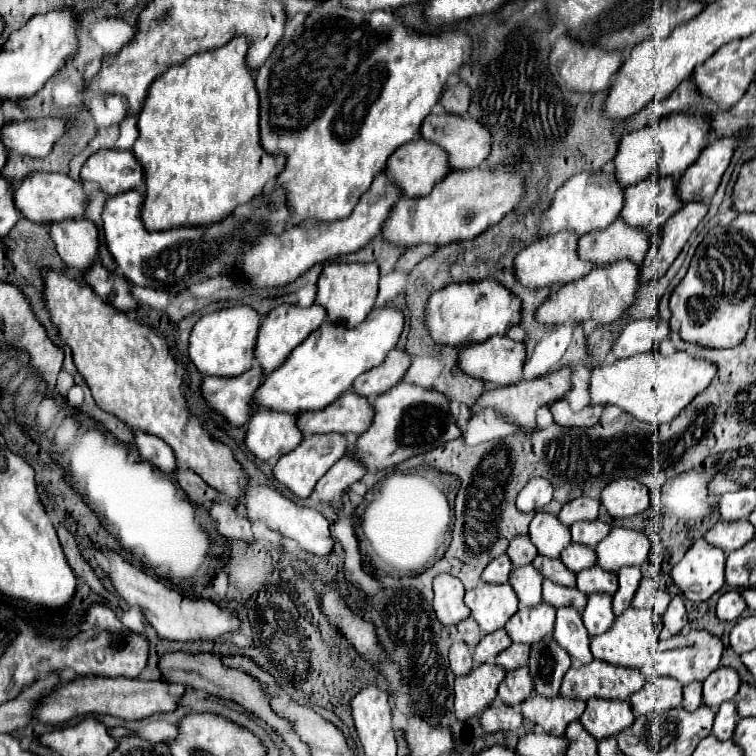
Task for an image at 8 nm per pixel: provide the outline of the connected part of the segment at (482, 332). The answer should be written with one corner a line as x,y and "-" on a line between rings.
485,279
479,283
453,283
445,289
433,293
425,305
425,325
431,339
437,345
471,345
483,343
493,335
505,335
509,327
517,325
521,319
521,301
497,285
497,281

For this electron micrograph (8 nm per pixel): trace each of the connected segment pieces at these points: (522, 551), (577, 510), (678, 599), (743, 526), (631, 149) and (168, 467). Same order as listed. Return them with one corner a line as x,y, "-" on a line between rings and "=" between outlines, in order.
523,535
509,543
507,557
513,567
523,567
523,565
529,565
537,557
537,549
533,549
533,543
529,541
529,537
=
577,497
573,501
569,501
557,515
557,519
571,527
573,523
577,521
595,521
597,515
599,515
599,507
601,503
597,499
591,499
591,497
=
675,595
669,603
667,613
663,615
663,625
669,629
671,635
677,635
687,625
687,611
683,605
683,597
=
743,519
743,521
733,521
733,523
725,523
719,521
711,531
707,531
705,541
713,547
723,549
725,553
731,553
739,547
743,547
745,543
749,543
755,535
755,529
=
673,115
661,119
659,125
654,127
627,133
621,137
617,155
613,159
613,177
621,187
635,185
649,177
679,177
699,157
701,149
707,145
707,135
709,121
701,115
=
139,429
133,431
133,437
135,437
135,447
143,461
151,463
153,467
161,469
163,473
173,473
173,469
177,469
173,449
165,441
145,431
139,431

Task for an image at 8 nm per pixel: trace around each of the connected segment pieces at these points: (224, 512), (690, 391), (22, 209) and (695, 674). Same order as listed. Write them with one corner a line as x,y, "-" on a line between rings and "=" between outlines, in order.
215,501
209,505
209,515
217,523
217,531
227,539
243,539
247,543
253,541
251,533
251,521
245,521
243,515
239,515
229,501
=
655,351
633,355
591,371
591,405
617,405
643,423
669,423
685,405
689,405
689,401
693,401
697,393
709,387
709,381
715,377
715,373
717,367
713,367
713,363
693,359
691,355
679,351
669,357
661,357
=
45,171
27,173
23,179
25,181
21,181
13,191
13,203
25,219
37,223
53,223
53,221
63,221
69,217
83,215
87,199
79,181
73,181
69,175
45,173
=
689,631
693,645
677,647
655,655
655,671
661,677
677,679
681,685
693,681
705,681
715,669
719,669
719,659
723,653
723,643
705,631

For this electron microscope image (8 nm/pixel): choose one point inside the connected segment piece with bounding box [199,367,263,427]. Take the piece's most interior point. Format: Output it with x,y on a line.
229,397

